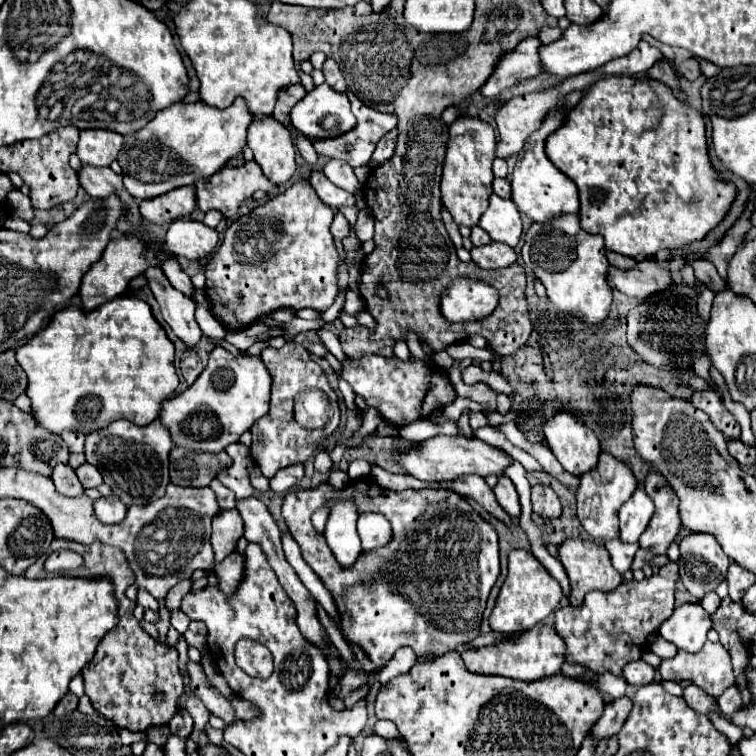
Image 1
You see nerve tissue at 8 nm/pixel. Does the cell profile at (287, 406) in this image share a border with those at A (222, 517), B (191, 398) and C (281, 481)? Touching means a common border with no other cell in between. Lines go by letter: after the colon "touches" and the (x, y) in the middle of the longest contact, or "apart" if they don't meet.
A: apart
B: touches (270, 390)
C: touches (286, 467)

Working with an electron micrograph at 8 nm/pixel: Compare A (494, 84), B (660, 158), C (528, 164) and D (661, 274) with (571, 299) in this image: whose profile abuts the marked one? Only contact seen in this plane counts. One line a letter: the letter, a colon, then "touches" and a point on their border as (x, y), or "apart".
A: apart
B: touches (591, 233)
C: touches (554, 217)
D: touches (607, 279)

